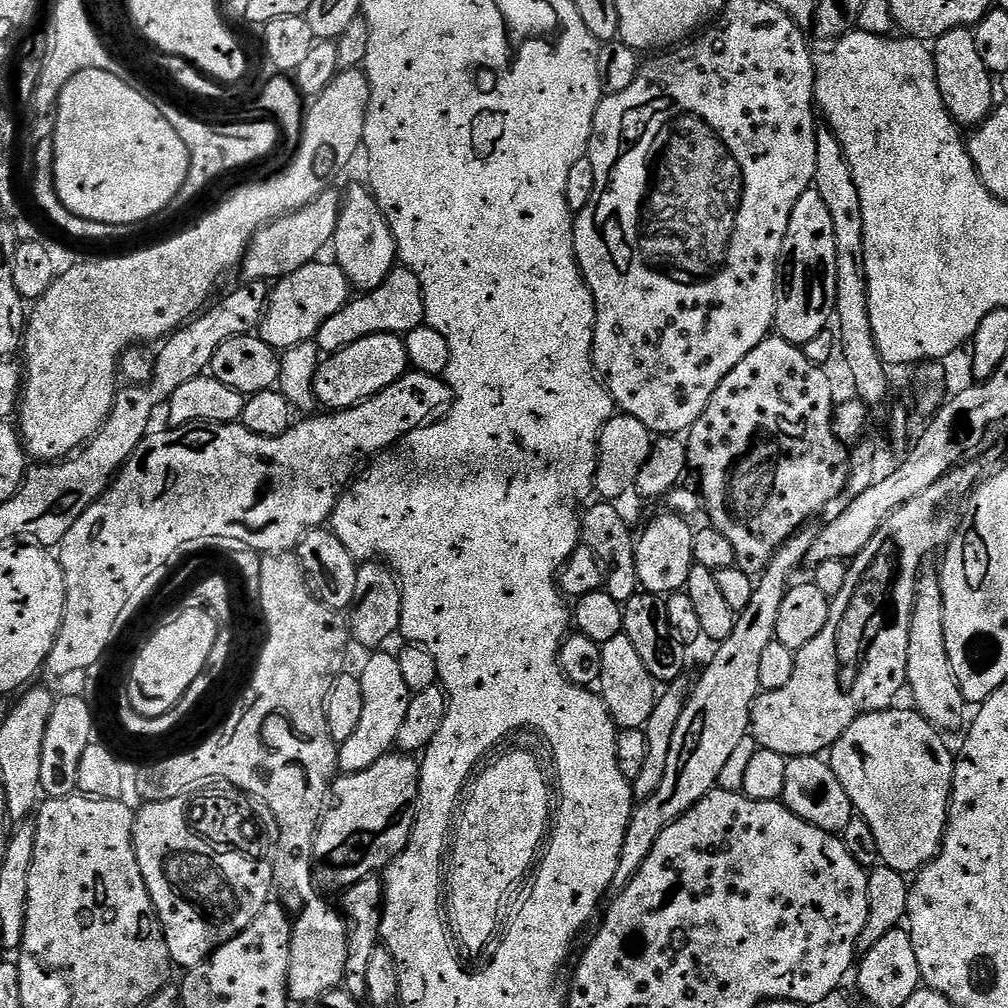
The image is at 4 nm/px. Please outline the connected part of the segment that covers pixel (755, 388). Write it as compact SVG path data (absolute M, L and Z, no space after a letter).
M769 335L768 339L763 340L726 378L722 378L722 386L714 390L714 398L702 410L702 418L694 422L694 426L689 428L686 433L686 443L688 446L688 463L693 469L700 471L699 495L702 497L702 508L710 519L711 527L716 528L722 534L726 534L730 546L734 546L736 555L736 567L749 574L759 574L764 571L764 565L768 563L773 552L805 523L804 520L811 512L820 512L827 504L832 504L840 495L845 495L848 487L848 474L850 471L850 452L846 447L845 441L839 440L832 425L834 415L834 402L830 398L830 385L826 379L823 367L810 362L806 358L803 347L786 342L780 336Z

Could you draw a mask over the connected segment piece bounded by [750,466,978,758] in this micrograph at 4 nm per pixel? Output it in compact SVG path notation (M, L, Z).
M957 466L953 468L951 472L946 473L942 478L938 478L938 482L934 482L932 486L927 487L926 490L922 490L922 494L914 494L914 498L910 498L910 502L906 502L901 508L897 508L895 512L888 515L884 525L874 534L874 538L870 538L868 545L857 556L852 557L850 563L847 565L845 581L841 590L839 590L836 597L830 600L826 626L822 626L818 638L812 639L811 642L806 642L806 646L802 646L800 651L796 653L794 674L790 677L790 682L786 682L786 686L782 686L782 690L761 691L755 702L752 703L752 726L750 734L755 738L759 747L766 750L774 750L774 754L782 754L785 758L794 756L820 756L827 753L832 745L838 742L838 738L850 726L850 722L854 722L860 716L865 716L868 712L881 712L893 707L897 703L896 695L900 691L903 693L908 683L910 618L914 614L916 584L920 581L920 573L925 567L924 559L927 558L928 552L937 551L936 553L939 553L947 545L948 541L951 540L952 535L956 533L957 528L960 527L962 509L968 497L972 495L973 488L978 483L978 475L976 476L975 470L964 467Z

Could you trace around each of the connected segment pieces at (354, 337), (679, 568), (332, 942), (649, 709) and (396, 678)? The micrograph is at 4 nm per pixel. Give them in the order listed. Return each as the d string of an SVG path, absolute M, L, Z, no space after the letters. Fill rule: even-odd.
M397 266L384 279L382 286L349 299L348 304L342 306L342 310L338 310L338 314L326 318L326 322L322 322L318 334L314 337L314 342L320 347L321 353L331 354L338 350L346 350L346 346L354 346L354 342L370 334L394 334L403 337L424 323L422 286L409 268Z
M664 510L661 516L656 516L644 528L644 533L639 533L636 540L636 582L645 592L651 592L653 596L667 598L674 592L685 591L688 587L690 570L696 563L694 558L694 538L692 537L694 528L685 517L678 512Z
M319 894L313 895L295 917L290 942L290 970L288 971L288 998L293 1005L311 1005L328 992L343 985L346 974L348 927L341 909Z
M626 635L610 638L610 642L600 645L602 654L602 674L598 681L598 695L612 715L617 729L643 729L645 722L654 714L654 706L658 699L658 684L652 679L650 670L638 658L638 650L634 650L634 642Z
M376 650L364 664L364 669L358 672L360 685L362 686L362 718L358 721L358 727L354 734L346 738L338 746L336 753L336 766L341 773L361 772L378 758L389 755L396 748L398 730L406 719L406 713L410 710L410 702L413 693L402 679L402 669L398 667L396 656L388 653L388 650Z

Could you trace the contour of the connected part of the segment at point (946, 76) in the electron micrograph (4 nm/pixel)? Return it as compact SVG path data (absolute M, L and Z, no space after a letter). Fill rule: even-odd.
M955 28L939 36L934 41L932 61L936 67L942 102L946 102L946 110L952 119L960 126L979 126L994 107L994 76L986 70L986 66L982 66L982 58L978 54L978 46L974 46L972 32L966 28Z

